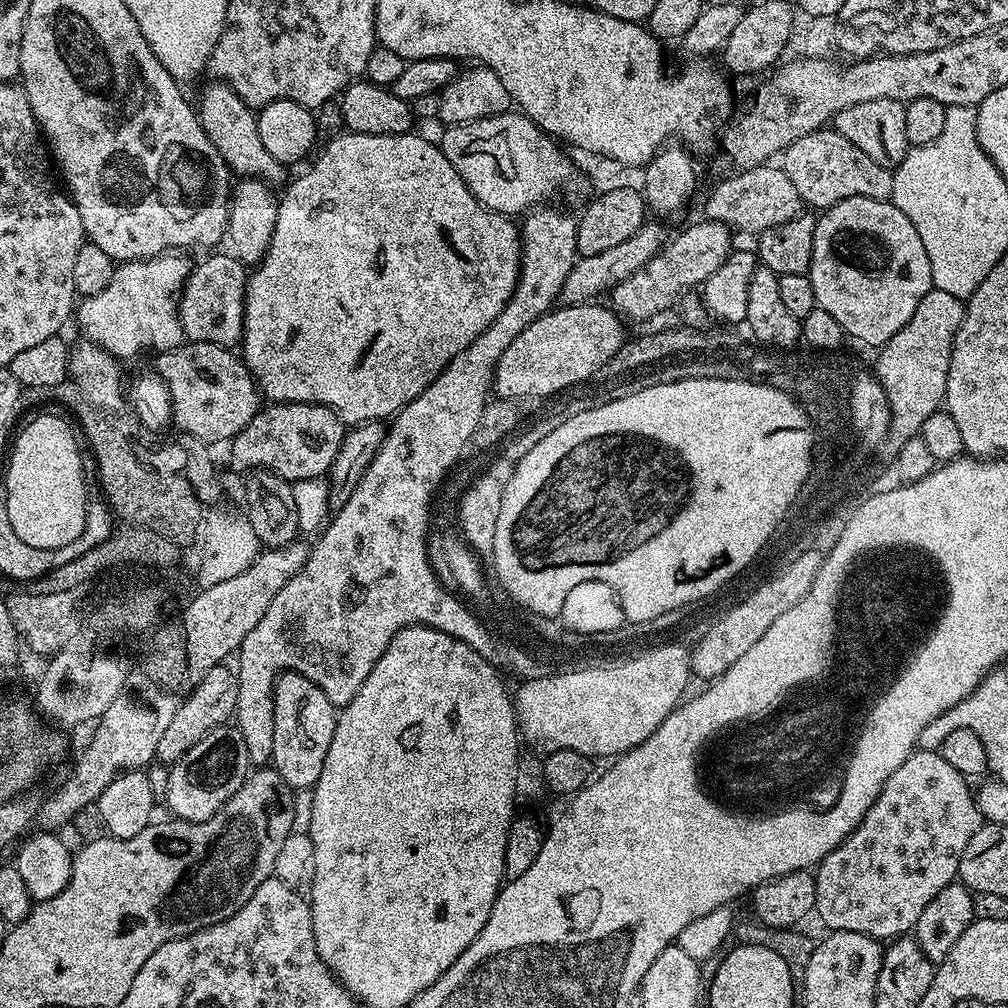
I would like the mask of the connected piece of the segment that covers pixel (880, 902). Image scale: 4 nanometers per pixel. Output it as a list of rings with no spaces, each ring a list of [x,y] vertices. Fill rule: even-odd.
[[[913,750],[908,755],[906,762],[902,762],[902,766],[898,766],[898,770],[894,770],[894,774],[890,774],[890,778],[882,786],[882,790],[878,794],[874,806],[870,806],[870,810],[862,818],[860,825],[833,852],[826,854],[826,858],[821,860],[815,869],[815,915],[817,917],[820,916],[821,922],[826,926],[825,929],[833,932],[866,934],[881,942],[888,942],[893,938],[903,937],[915,929],[918,918],[922,918],[922,910],[932,901],[934,894],[938,894],[938,890],[942,890],[947,884],[953,883],[957,879],[960,871],[962,850],[966,850],[966,842],[970,842],[970,838],[974,838],[974,834],[980,829],[982,817],[976,805],[976,797],[973,789],[968,789],[968,784],[969,781],[962,774],[958,774],[958,770],[954,770],[954,766],[950,766],[950,762],[946,762],[946,758],[942,758],[940,751],[921,752]]]

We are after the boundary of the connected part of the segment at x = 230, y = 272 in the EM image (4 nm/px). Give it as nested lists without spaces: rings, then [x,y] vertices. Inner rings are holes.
[[[208,254],[201,264],[197,263],[193,267],[192,273],[188,276],[188,281],[184,284],[184,291],[180,293],[180,321],[182,322],[182,330],[184,331],[185,341],[197,344],[198,342],[210,342],[211,344],[222,344],[225,346],[236,346],[244,339],[244,295],[248,289],[249,273],[246,271],[245,265],[241,264],[235,256],[225,254],[225,256],[212,256],[216,254]]]

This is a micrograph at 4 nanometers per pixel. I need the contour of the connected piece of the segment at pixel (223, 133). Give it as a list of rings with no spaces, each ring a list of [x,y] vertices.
[[[208,82],[200,92],[198,115],[202,130],[206,130],[210,142],[218,150],[225,166],[237,177],[259,178],[265,182],[283,178],[286,172],[285,165],[279,164],[274,154],[269,154],[266,146],[262,146],[262,137],[258,135],[257,113],[233,91],[231,84]]]

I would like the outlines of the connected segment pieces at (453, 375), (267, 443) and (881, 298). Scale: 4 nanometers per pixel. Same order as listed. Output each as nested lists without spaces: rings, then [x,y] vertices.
[[[537,206],[531,209],[523,217],[523,220],[525,219],[524,225],[522,223],[519,225],[521,250],[520,281],[516,283],[514,294],[510,298],[510,302],[506,302],[502,314],[498,314],[498,318],[494,318],[494,322],[488,329],[482,334],[478,334],[478,338],[474,338],[474,342],[470,342],[470,346],[466,350],[462,350],[457,354],[440,371],[438,378],[434,378],[434,382],[430,382],[430,386],[426,386],[426,390],[422,390],[422,394],[418,394],[418,398],[411,400],[405,408],[400,409],[395,416],[391,417],[390,423],[386,428],[387,435],[385,435],[384,441],[380,443],[380,449],[376,451],[374,458],[368,464],[368,468],[362,474],[354,494],[350,494],[346,506],[340,508],[327,521],[326,527],[319,533],[318,539],[320,541],[316,545],[314,543],[311,545],[308,561],[300,567],[298,574],[294,574],[294,578],[290,578],[290,582],[286,582],[286,586],[282,586],[282,590],[278,590],[278,594],[274,594],[274,602],[270,602],[270,606],[266,606],[266,614],[262,614],[262,622],[258,622],[258,626],[254,626],[254,630],[250,630],[250,634],[246,634],[246,638],[240,643],[240,651],[238,653],[240,665],[235,665],[234,668],[236,685],[238,686],[234,724],[242,734],[242,742],[246,742],[246,754],[253,765],[264,766],[272,759],[272,751],[274,750],[274,698],[272,697],[272,691],[276,685],[276,680],[284,672],[297,672],[306,678],[310,678],[310,682],[317,684],[328,695],[332,704],[343,706],[351,702],[354,694],[358,694],[362,682],[366,682],[366,678],[370,674],[370,670],[374,670],[378,658],[382,658],[382,654],[386,654],[390,642],[404,628],[413,628],[414,625],[421,624],[423,628],[433,628],[442,634],[450,634],[450,638],[458,638],[462,642],[466,642],[466,646],[470,646],[470,650],[474,650],[479,656],[488,658],[493,655],[491,653],[492,641],[494,641],[493,634],[488,631],[487,626],[478,619],[472,608],[455,591],[446,589],[440,584],[440,580],[437,578],[431,562],[428,560],[427,538],[430,509],[433,495],[437,488],[443,483],[445,476],[455,466],[457,460],[465,455],[466,450],[464,450],[464,447],[468,443],[469,445],[473,443],[476,428],[479,426],[485,408],[490,403],[490,389],[494,384],[496,363],[502,358],[506,346],[510,346],[510,342],[514,342],[516,335],[519,332],[524,332],[526,326],[530,326],[530,322],[534,322],[542,314],[552,311],[554,305],[560,300],[562,286],[566,286],[566,278],[570,278],[570,270],[574,270],[576,265],[578,259],[576,250],[577,217],[575,215],[567,216],[560,208],[548,207],[552,206]]]
[[[278,404],[261,407],[254,418],[230,441],[232,464],[243,470],[264,469],[286,481],[295,482],[306,478],[321,478],[331,469],[334,458],[342,446],[346,426],[325,404]]]
[[[861,196],[839,200],[819,213],[814,230],[814,254],[806,274],[814,286],[817,305],[822,310],[826,310],[826,314],[831,314],[844,327],[845,333],[851,339],[853,336],[864,344],[876,344],[875,346],[883,346],[890,338],[894,338],[894,334],[898,334],[898,330],[902,330],[902,326],[906,326],[906,322],[910,322],[914,310],[918,310],[918,302],[922,302],[922,298],[932,288],[930,258],[926,258],[926,246],[922,246],[922,238],[918,238],[918,230],[914,230],[914,222],[910,222],[910,218],[906,218],[906,214],[902,214],[902,210],[898,210],[898,206],[894,206],[889,201]]]

